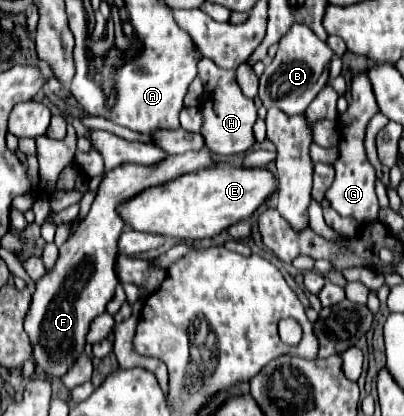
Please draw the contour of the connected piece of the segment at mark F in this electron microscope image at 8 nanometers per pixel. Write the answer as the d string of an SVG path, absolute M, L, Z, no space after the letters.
M201 148L201 152L167 156L167 160L151 166L121 164L105 176L87 218L79 224L77 232L61 246L59 260L55 262L53 270L35 284L31 308L25 316L25 332L29 334L33 344L37 370L45 372L49 378L61 378L83 352L91 320L105 312L107 302L115 294L115 286L119 284L119 280L113 266L117 256L117 240L125 228L123 220L115 212L115 206L149 186L165 184L173 178L215 164L217 162L213 160L213 152Z

